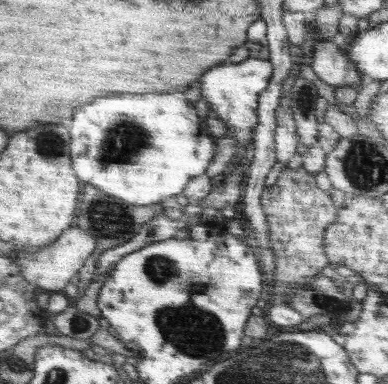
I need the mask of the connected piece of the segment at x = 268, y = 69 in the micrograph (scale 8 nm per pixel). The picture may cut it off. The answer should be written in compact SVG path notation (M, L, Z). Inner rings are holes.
M249 57L238 63L218 65L206 73L200 81L201 98L206 99L209 110L214 110L221 121L226 122L227 131L237 138L239 145L245 146L253 139L257 125L256 101L269 85L273 77L273 62L269 58Z

